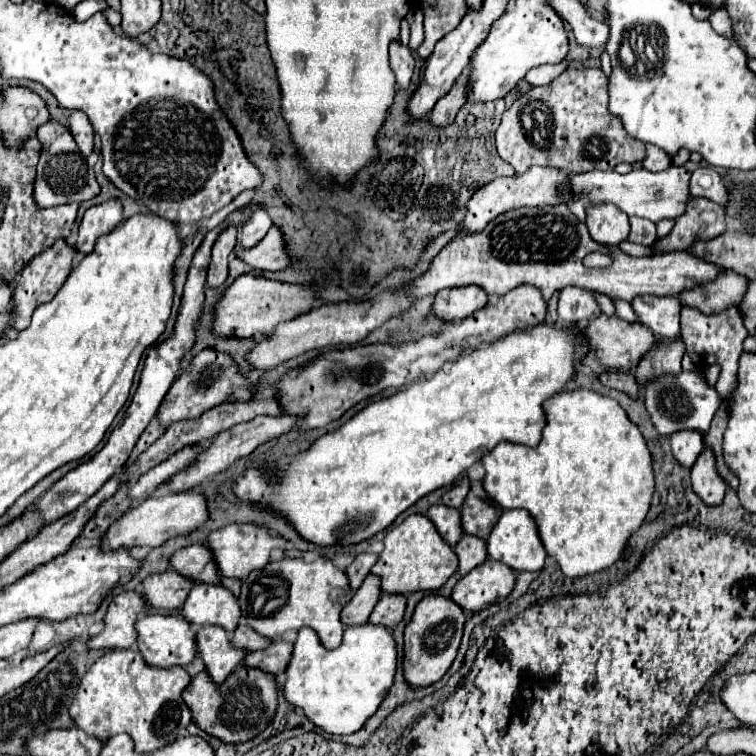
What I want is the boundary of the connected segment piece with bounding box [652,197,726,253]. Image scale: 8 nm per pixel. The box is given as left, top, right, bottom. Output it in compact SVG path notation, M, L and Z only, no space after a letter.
M692 197L686 203L684 215L680 215L672 227L672 231L656 239L652 245L654 253L668 253L668 251L680 251L690 249L694 241L710 241L724 233L724 209L706 199L706 197Z

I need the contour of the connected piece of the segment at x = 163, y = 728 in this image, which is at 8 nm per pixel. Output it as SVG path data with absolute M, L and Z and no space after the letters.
M116 649L110 651L110 655L100 657L84 675L72 701L70 715L88 735L106 741L118 733L128 733L134 739L136 751L150 753L170 745L176 737L186 735L192 711L186 707L182 691L190 685L190 681L190 673L182 667L154 669L140 653Z

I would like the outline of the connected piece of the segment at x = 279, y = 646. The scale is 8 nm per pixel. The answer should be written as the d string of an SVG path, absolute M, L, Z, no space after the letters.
M274 641L268 649L262 651L250 651L244 657L244 663L248 667L258 667L266 673L280 675L286 671L286 663L290 663L290 655L294 651L294 645L288 641Z

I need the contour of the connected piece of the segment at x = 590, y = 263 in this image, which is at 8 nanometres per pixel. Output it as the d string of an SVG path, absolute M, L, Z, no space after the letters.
M594 252L588 254L584 258L583 263L588 268L604 268L612 264L612 258L609 255Z

